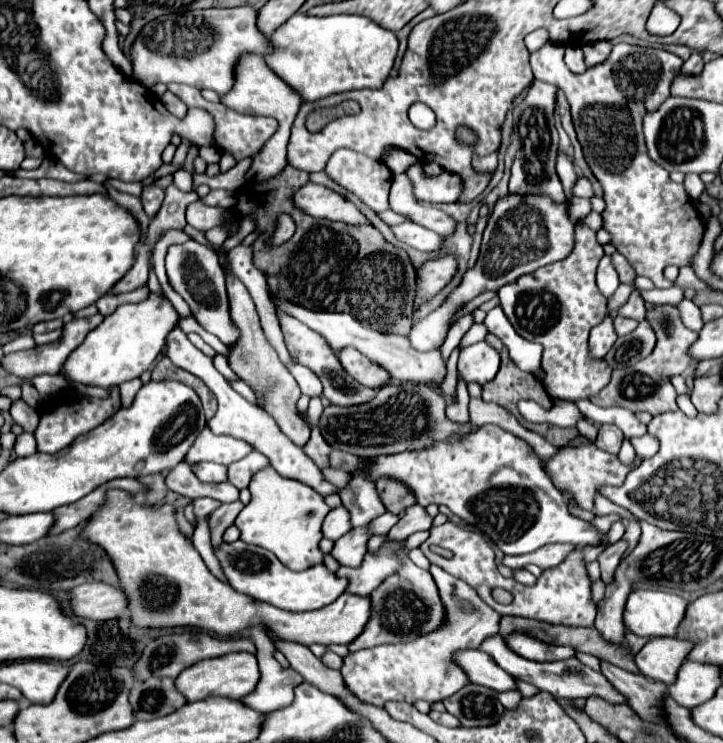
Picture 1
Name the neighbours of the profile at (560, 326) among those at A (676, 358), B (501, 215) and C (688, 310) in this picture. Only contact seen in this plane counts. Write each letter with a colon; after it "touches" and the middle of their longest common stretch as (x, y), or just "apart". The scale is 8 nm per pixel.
A: touches (604, 386)
B: touches (546, 264)
C: apart

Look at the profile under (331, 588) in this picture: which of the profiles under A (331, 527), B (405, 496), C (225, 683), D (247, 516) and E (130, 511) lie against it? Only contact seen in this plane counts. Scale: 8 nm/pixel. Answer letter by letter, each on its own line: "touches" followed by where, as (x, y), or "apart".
A: apart
B: apart
C: apart
D: touches (277, 557)
E: touches (279, 607)

